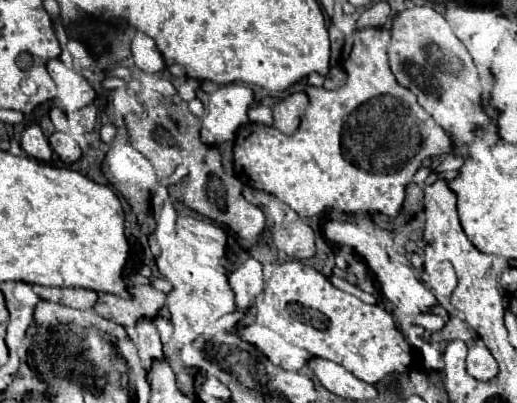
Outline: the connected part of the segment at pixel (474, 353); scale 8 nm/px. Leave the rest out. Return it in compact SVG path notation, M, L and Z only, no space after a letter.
M477 342L469 348L467 354L467 374L477 380L491 380L497 374L497 362L491 356L489 348Z

